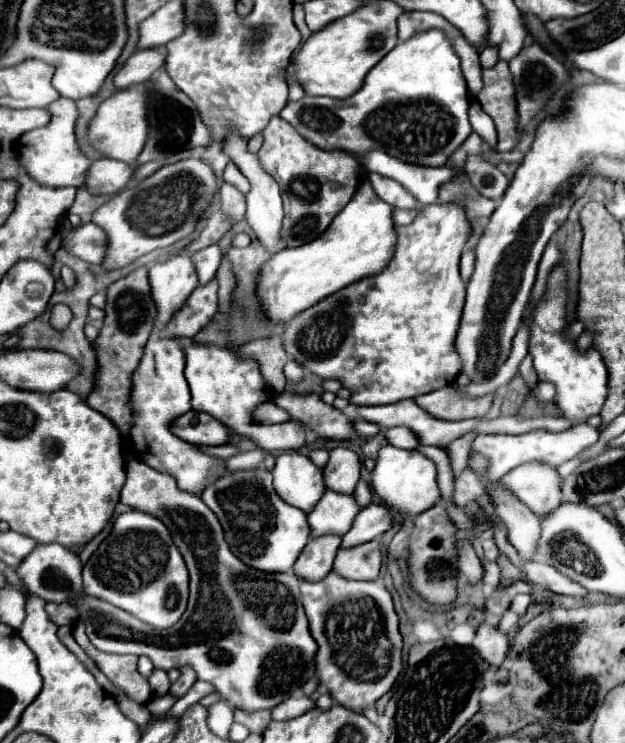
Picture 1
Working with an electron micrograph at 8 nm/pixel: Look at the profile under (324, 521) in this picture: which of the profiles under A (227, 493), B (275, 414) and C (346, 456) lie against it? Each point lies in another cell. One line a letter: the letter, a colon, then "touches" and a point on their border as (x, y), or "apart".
A: touches (308, 525)
B: apart
C: touches (338, 492)

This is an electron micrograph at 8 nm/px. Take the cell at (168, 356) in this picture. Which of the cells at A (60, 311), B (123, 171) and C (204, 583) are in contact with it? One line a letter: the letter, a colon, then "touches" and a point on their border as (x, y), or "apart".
A: apart
B: apart
C: touches (170, 475)

